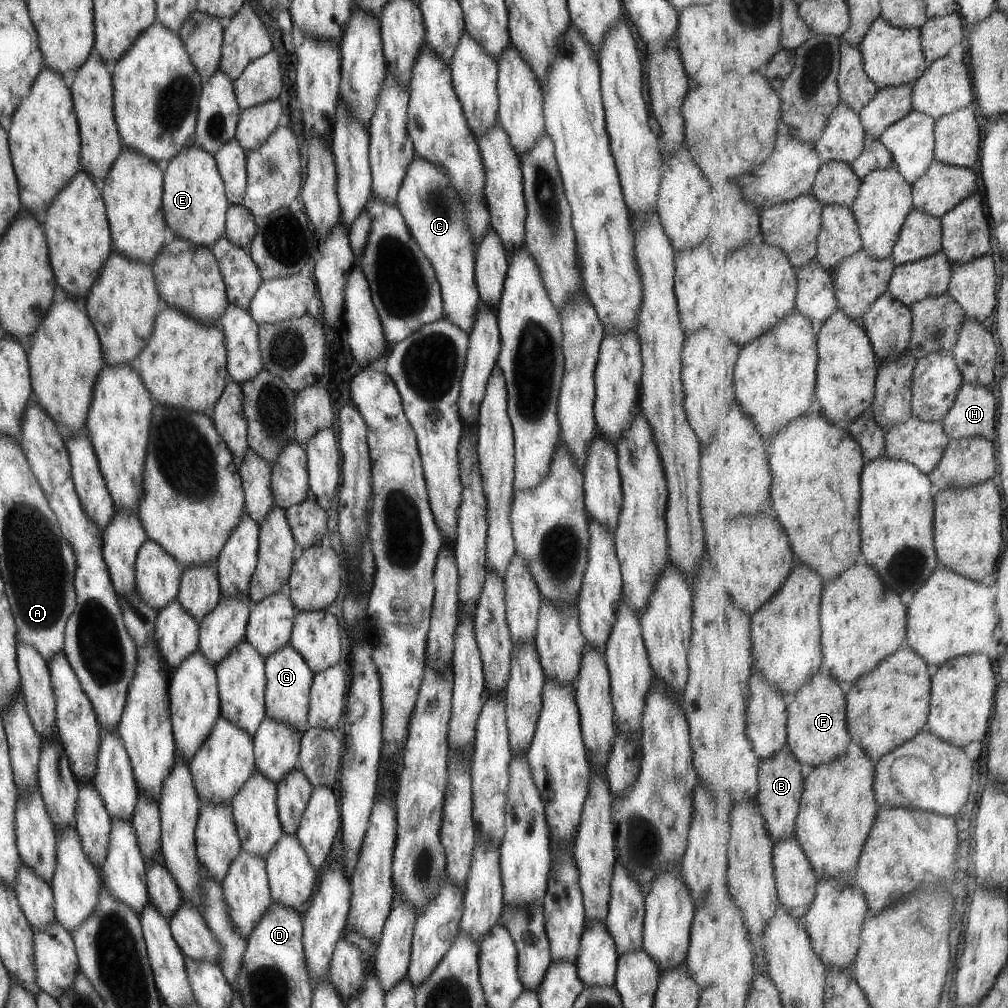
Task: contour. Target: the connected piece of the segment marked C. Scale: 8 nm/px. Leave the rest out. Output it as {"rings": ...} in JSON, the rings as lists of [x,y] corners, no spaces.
{"rings":[[[412,157],[394,205],[401,213],[411,236],[433,267],[440,286],[443,316],[469,334],[480,302],[474,281],[472,236],[464,223],[462,202],[448,185],[448,175],[419,157]]]}

